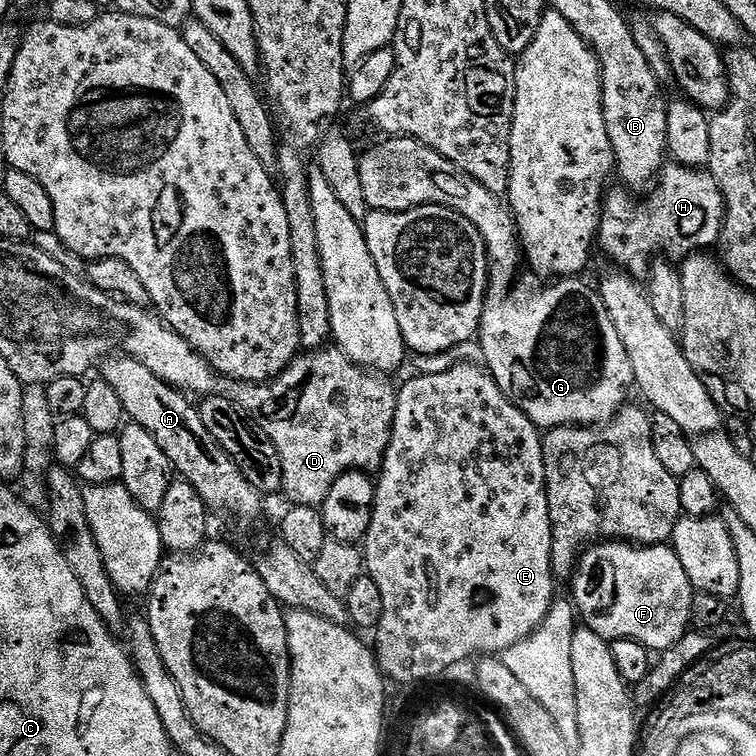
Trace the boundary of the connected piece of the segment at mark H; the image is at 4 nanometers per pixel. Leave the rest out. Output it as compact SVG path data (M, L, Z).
M675 162L665 163L658 183L647 193L649 196L637 204L632 197L635 195L627 187L619 187L605 195L598 248L618 267L624 268L620 270L627 275L647 277L653 259L661 254L669 261L680 262L701 250L711 249L708 247L719 241L720 231L724 229L724 196L711 172Z

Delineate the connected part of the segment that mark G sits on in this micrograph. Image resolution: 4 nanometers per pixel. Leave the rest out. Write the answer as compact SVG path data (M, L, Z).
M388 138L383 142L385 144L360 156L362 190L366 193L366 202L371 211L408 212L423 204L443 205L474 222L488 245L488 299L484 301L478 341L487 371L509 400L519 406L528 415L530 422L534 422L541 430L565 426L599 426L616 417L617 412L625 407L627 400L624 399L628 391L633 391L634 381L626 346L622 346L622 338L618 338L618 330L614 330L614 322L610 322L610 314L599 291L583 284L583 279L560 278L549 283L552 284L549 288L540 288L521 300L512 296L512 275L516 267L522 264L522 245L518 239L516 219L507 203L486 190L482 182L466 174L457 164L442 158L442 154L427 148L425 144L419 144L417 140Z

